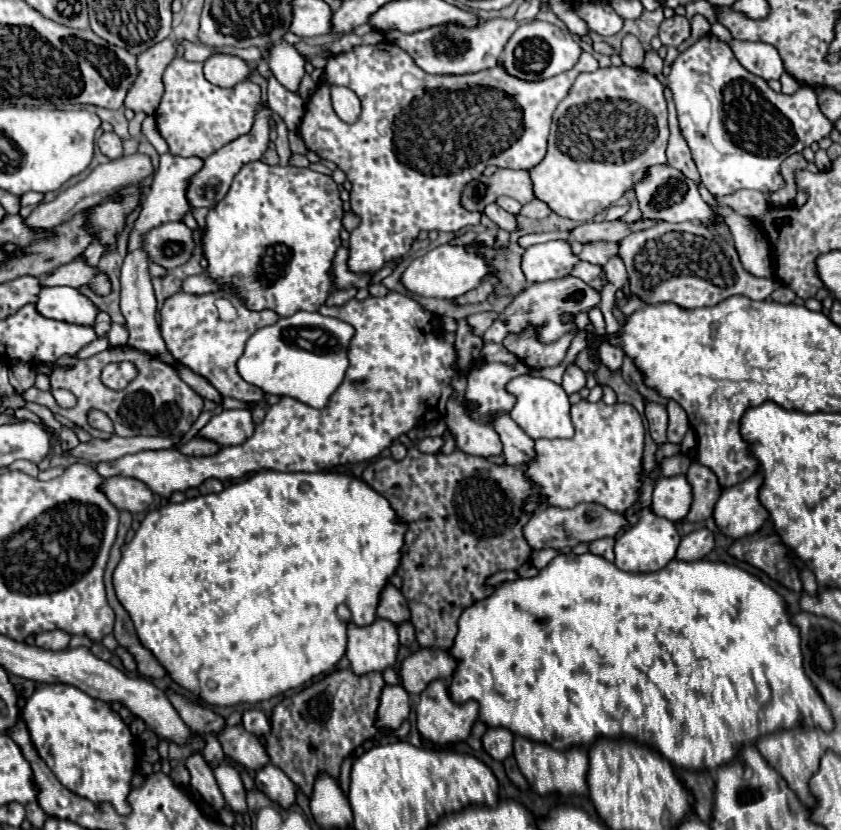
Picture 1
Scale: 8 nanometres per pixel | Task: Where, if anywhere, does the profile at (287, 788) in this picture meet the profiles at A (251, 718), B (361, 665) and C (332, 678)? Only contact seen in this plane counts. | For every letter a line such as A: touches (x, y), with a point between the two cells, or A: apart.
A: apart
B: apart
C: touches (285, 774)

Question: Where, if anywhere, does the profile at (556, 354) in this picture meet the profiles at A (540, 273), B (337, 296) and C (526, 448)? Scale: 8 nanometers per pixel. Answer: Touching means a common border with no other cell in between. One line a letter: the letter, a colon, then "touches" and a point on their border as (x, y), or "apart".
A: apart
B: apart
C: apart

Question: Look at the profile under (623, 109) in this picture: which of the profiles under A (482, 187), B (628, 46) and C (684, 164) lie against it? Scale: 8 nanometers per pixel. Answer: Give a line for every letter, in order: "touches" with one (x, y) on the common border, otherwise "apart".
A: touches (531, 184)
B: touches (632, 66)
C: touches (667, 122)

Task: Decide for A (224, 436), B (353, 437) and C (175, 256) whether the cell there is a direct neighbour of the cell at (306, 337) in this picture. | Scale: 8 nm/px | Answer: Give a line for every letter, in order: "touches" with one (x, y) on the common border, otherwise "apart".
A: apart
B: touches (345, 371)
C: apart

